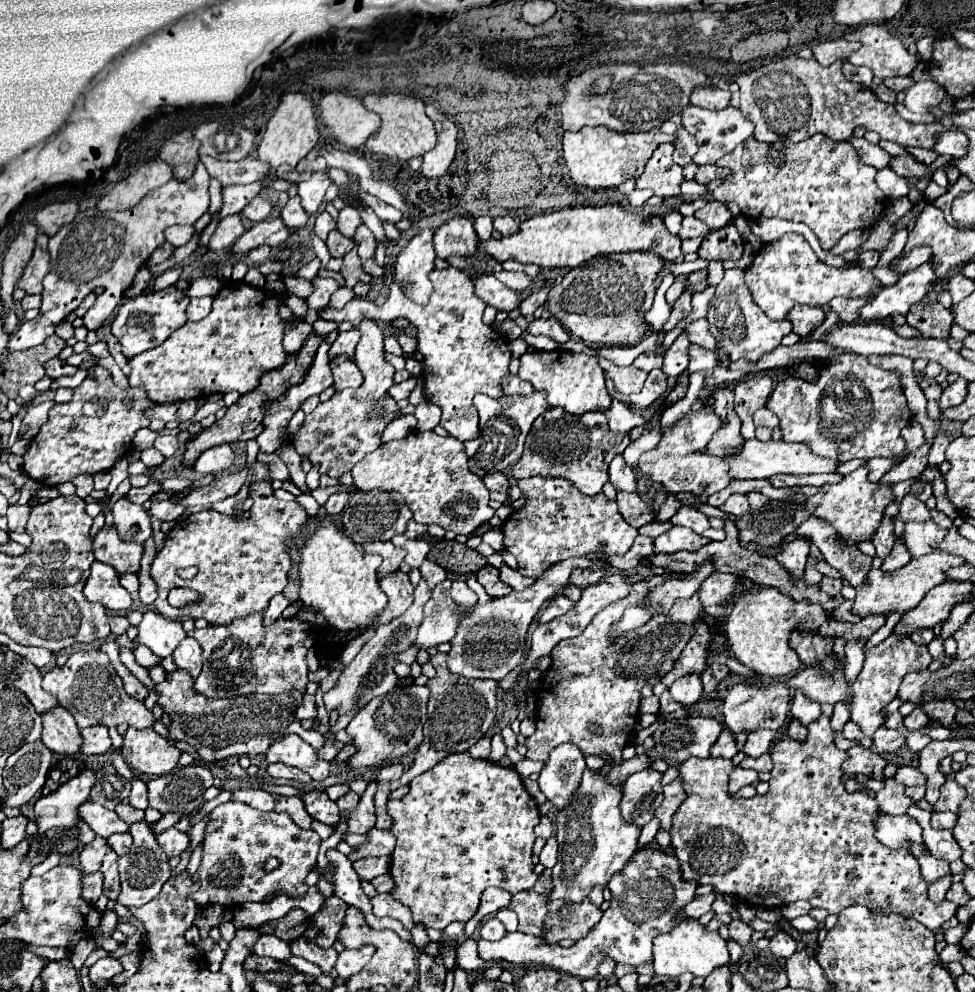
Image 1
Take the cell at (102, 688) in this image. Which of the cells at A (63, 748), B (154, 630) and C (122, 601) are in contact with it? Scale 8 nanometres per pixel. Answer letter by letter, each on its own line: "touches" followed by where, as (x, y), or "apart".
A: touches (70, 714)
B: apart
C: apart

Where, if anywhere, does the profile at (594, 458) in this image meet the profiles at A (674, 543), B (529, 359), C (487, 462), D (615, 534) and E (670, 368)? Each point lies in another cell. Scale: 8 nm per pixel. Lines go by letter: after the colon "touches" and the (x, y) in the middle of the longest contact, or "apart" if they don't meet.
A: apart
B: touches (573, 414)
C: touches (527, 434)
D: touches (565, 479)
E: apart

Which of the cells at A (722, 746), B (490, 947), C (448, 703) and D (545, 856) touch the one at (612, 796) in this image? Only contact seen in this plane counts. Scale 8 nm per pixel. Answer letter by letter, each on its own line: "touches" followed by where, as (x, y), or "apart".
A: apart
B: touches (623, 868)
C: apart
D: touches (557, 851)

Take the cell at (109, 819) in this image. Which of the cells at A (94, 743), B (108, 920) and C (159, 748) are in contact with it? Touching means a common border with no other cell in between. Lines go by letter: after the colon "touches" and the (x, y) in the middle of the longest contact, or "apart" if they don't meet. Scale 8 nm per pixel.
A: apart
B: apart
C: apart

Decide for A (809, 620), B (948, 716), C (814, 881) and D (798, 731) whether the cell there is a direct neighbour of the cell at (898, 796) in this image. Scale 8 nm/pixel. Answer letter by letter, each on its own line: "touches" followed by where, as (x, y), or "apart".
A: apart
B: apart
C: touches (876, 804)
D: apart

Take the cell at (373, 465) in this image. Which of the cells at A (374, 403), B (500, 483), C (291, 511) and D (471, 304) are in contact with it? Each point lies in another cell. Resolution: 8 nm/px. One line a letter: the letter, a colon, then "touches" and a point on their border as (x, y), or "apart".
A: touches (364, 456)
B: touches (484, 485)
C: apart
D: touches (456, 438)

